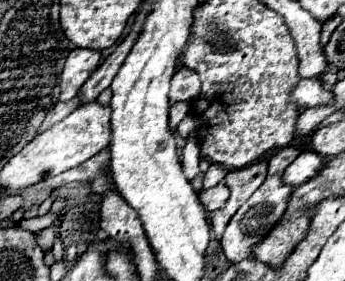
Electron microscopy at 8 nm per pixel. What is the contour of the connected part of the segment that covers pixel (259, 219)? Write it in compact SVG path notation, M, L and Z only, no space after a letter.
M283 147L279 149L271 159L269 159L269 171L267 171L267 179L263 181L263 185L245 201L245 205L233 215L233 219L229 221L225 235L221 239L221 247L225 251L225 257L229 263L237 263L243 259L255 259L255 253L251 251L253 245L257 241L261 241L261 237L265 237L265 233L269 233L269 229L273 229L273 225L277 225L277 219L281 219L281 213L285 213L289 197L293 195L293 187L283 183L283 171L295 161L297 157L297 149L295 147Z

